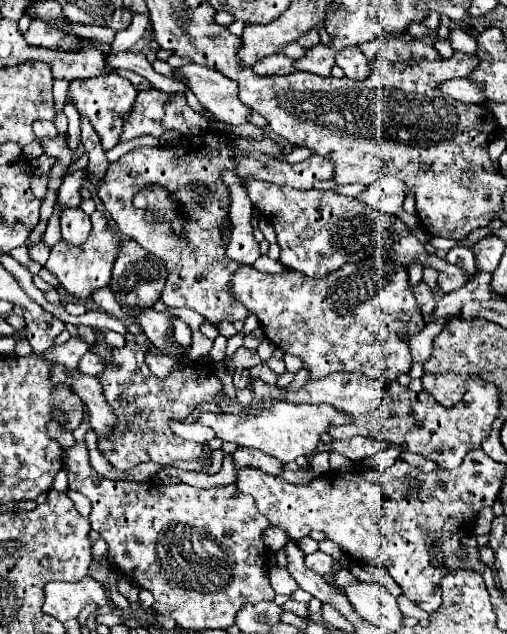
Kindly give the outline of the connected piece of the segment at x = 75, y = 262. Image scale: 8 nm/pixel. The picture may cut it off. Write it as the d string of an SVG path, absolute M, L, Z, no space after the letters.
M99 210L93 212L91 214L91 222L93 222L93 230L91 230L91 234L89 234L89 238L87 238L85 244L71 246L71 244L67 244L67 242L61 240L51 250L49 260L45 264L45 268L61 280L63 288L69 294L77 296L77 298L89 298L93 290L103 288L103 286L109 284L109 280L111 280L111 268L113 268L113 262L115 262L117 252L119 252L119 240L117 240L117 236L111 230L107 230L109 226L105 222L103 212L99 212Z

